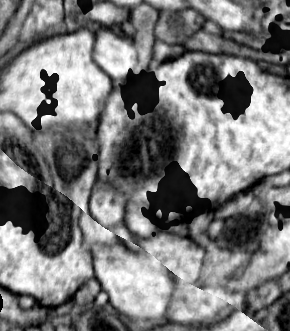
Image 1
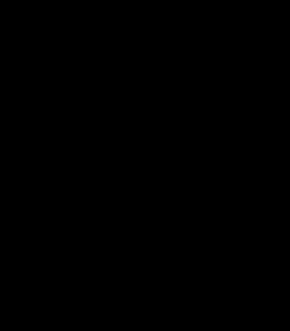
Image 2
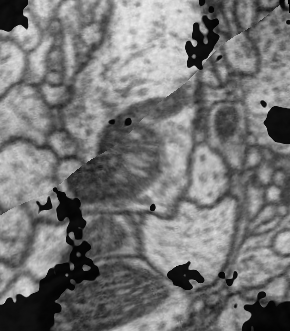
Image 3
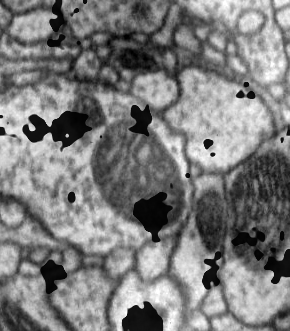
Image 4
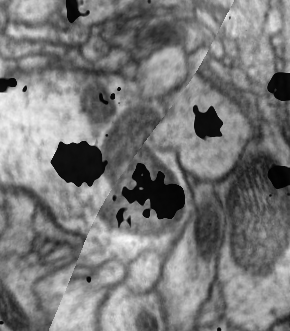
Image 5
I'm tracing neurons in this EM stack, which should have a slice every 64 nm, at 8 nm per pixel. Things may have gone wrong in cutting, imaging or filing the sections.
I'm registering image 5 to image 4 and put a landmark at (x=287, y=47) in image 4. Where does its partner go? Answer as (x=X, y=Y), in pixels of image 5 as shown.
(x=279, y=65)

